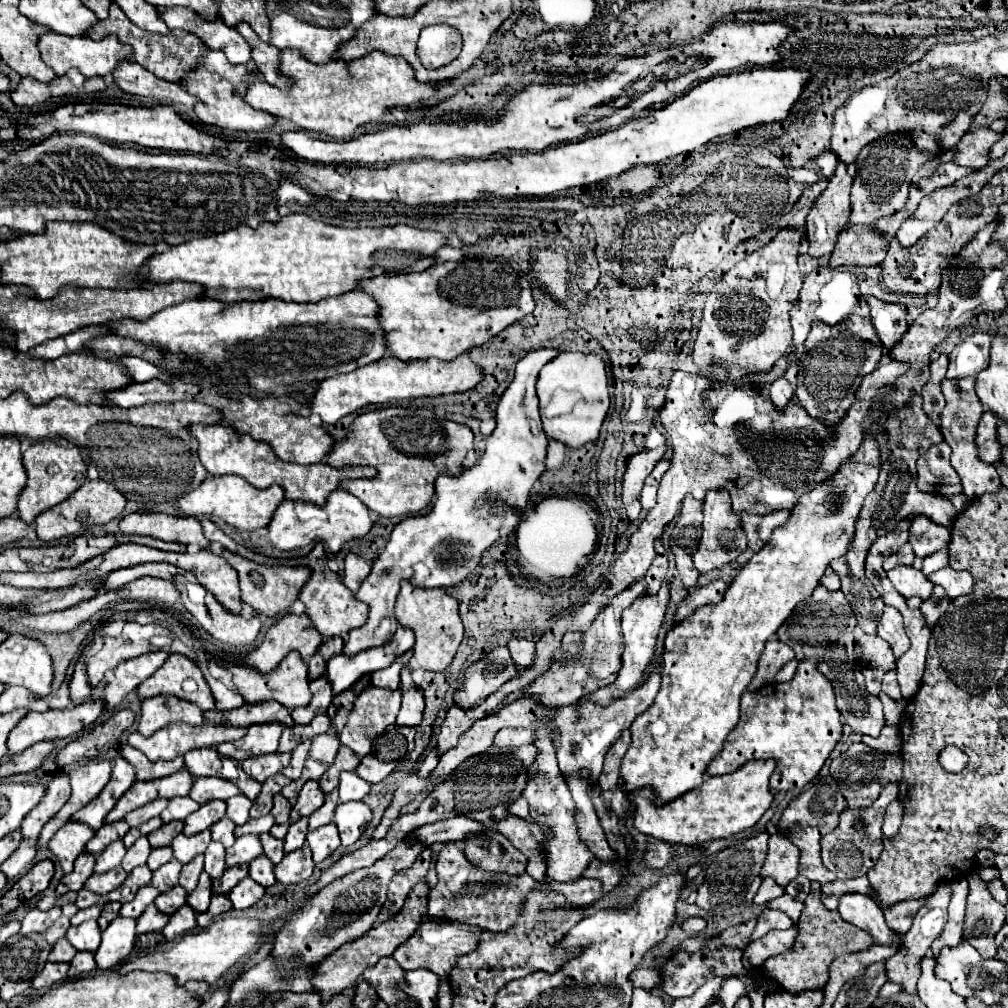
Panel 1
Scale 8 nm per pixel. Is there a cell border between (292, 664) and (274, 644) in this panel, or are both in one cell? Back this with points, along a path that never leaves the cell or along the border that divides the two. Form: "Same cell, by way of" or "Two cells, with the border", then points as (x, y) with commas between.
Two cells, with the border (241, 661), (261, 673), (275, 670), (276, 666), (293, 651), (300, 653), (300, 656), (307, 661)

